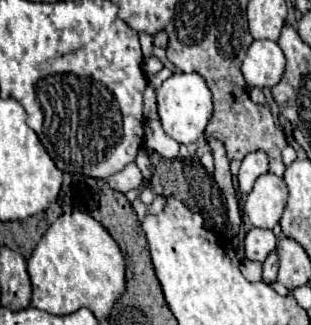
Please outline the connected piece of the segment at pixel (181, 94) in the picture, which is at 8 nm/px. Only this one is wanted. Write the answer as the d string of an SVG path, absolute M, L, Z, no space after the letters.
M174 73L170 79L162 83L162 87L156 91L158 93L158 113L164 131L176 139L178 143L190 145L198 141L212 119L212 91L208 89L206 81L198 73Z

